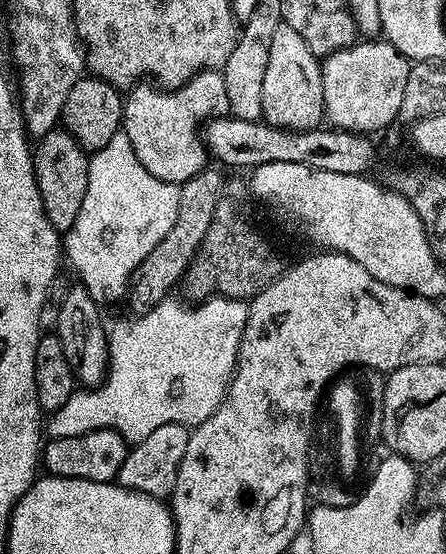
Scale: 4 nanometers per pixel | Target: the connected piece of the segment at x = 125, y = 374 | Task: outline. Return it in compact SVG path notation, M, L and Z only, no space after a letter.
M208 297L197 303L181 305L167 299L154 309L123 325L108 329L109 366L105 380L97 388L79 388L63 409L49 414L51 438L82 436L97 429L114 429L127 443L143 441L164 423L180 423L187 427L202 425L226 398L226 388L238 363L238 348L244 335L248 305L231 297Z

